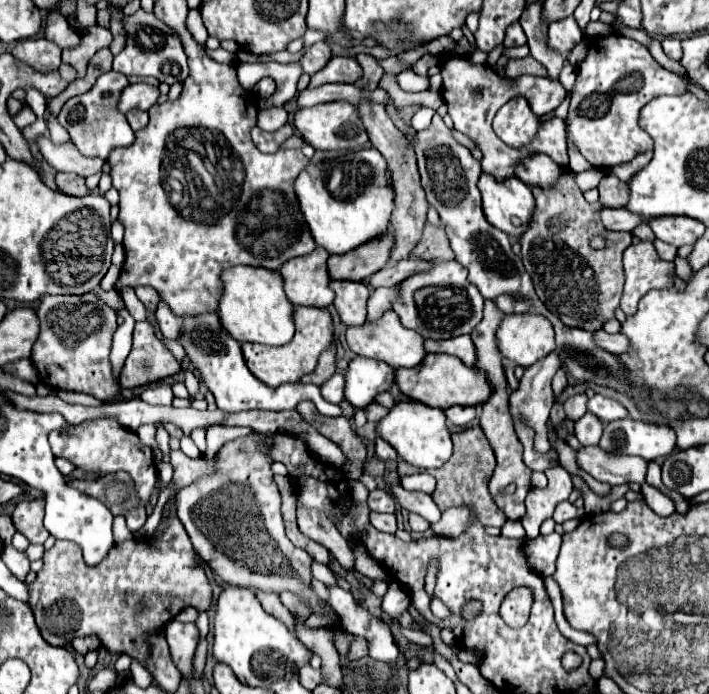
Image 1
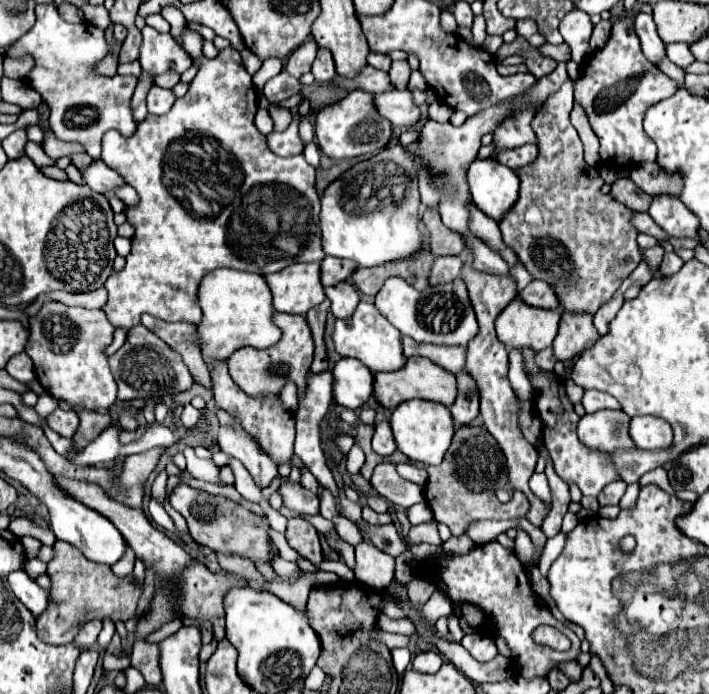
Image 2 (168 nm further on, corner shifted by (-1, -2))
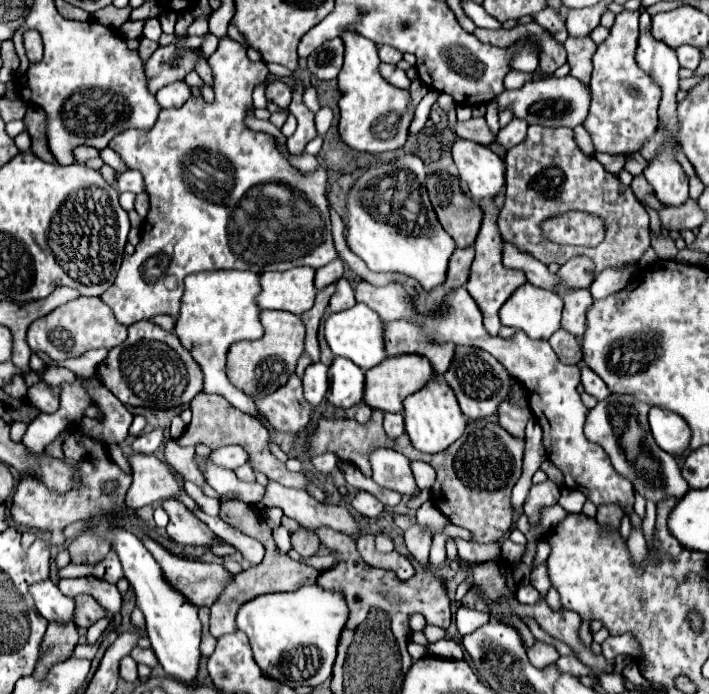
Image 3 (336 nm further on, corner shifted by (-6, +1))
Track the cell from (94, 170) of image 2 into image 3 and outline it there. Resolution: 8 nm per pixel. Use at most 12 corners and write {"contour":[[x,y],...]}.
{"contour":[[138,170],[118,174],[114,186],[118,192],[146,190]]}

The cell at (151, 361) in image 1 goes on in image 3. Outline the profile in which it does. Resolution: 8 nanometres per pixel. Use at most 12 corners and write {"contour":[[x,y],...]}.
{"contour":[[132,324],[96,374],[122,404],[178,408],[204,384],[180,340]]}

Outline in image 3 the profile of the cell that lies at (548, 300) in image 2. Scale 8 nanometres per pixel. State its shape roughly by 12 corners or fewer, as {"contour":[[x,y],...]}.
{"contour":[[586,256],[568,260],[560,290],[590,288],[596,270]]}

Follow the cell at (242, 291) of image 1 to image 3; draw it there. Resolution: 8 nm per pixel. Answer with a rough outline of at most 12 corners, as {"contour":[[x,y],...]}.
{"contour":[[192,274],[174,334],[202,366],[204,392],[258,418],[228,382],[230,344],[264,334],[258,276]]}

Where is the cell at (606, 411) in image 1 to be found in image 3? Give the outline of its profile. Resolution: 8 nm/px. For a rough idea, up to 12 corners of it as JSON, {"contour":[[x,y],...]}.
{"contour":[[584,362],[582,384],[588,394],[604,400],[610,390]]}

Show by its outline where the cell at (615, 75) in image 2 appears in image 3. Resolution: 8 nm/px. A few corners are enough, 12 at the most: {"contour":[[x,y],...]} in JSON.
{"contour":[[640,10],[592,56],[584,128],[594,150],[638,152],[660,88],[636,68]]}

